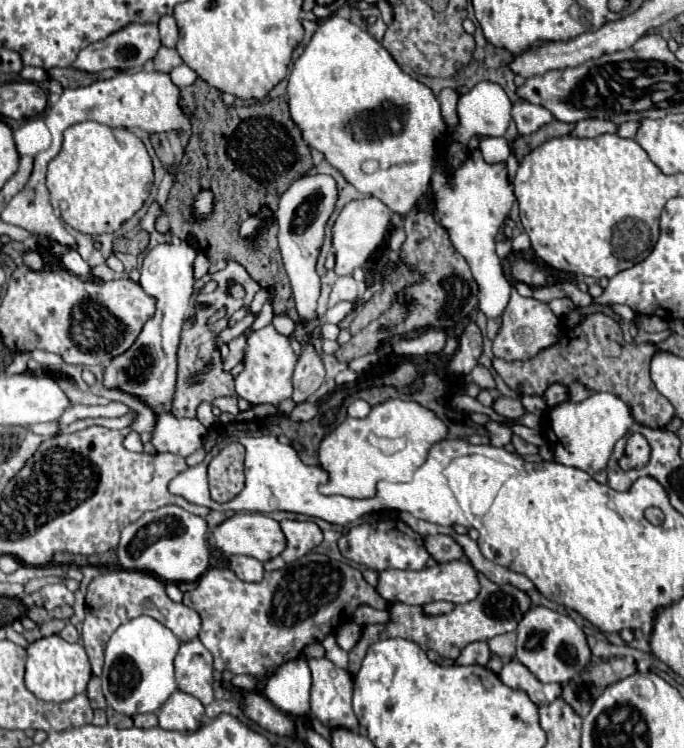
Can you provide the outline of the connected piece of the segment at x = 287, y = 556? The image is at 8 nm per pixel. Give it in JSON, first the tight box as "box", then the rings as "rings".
{"box":[265,520,323,572],"rings":[[[283,520],[281,528],[287,538],[287,548],[281,556],[265,562],[265,570],[269,570],[269,572],[279,570],[293,560],[299,560],[301,556],[305,556],[307,552],[311,552],[315,546],[319,546],[323,542],[321,528],[311,520],[305,520],[305,522]]]}

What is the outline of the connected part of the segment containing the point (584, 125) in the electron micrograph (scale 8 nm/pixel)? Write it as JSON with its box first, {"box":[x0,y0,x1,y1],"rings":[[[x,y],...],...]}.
{"box":[573,118,619,138],"rings":[[[589,118],[589,120],[581,120],[581,122],[577,122],[573,134],[575,134],[575,136],[583,136],[583,138],[595,138],[595,136],[605,134],[605,132],[615,134],[617,128],[619,128],[619,126],[617,126],[615,122],[611,122],[611,120]]]}

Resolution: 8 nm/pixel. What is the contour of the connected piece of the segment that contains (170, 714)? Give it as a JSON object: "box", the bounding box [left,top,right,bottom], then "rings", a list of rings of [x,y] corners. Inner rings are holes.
{"box":[157,692,203,732],"rings":[[[173,692],[169,700],[159,708],[157,718],[163,730],[177,730],[177,732],[193,732],[199,728],[199,718],[203,712],[203,704],[187,694],[187,692]]]}

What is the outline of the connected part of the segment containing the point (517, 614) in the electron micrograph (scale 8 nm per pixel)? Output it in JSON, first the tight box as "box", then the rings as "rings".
{"box":[349,574,531,674],"rings":[[[479,574],[481,580],[481,592],[475,600],[465,602],[465,604],[457,604],[449,614],[441,614],[441,616],[427,616],[423,612],[421,606],[407,606],[407,604],[391,604],[389,606],[389,622],[387,624],[371,624],[371,626],[363,626],[361,630],[361,640],[355,644],[355,648],[349,650],[349,672],[357,674],[361,660],[365,658],[367,648],[377,642],[377,640],[385,640],[385,638],[405,638],[411,640],[415,644],[419,644],[423,650],[435,650],[437,654],[441,654],[443,658],[457,658],[459,652],[477,640],[489,640],[497,634],[505,634],[505,632],[513,632],[517,628],[517,620],[521,620],[521,616],[531,608],[531,600],[525,592],[513,588],[511,584],[499,586],[489,582],[483,574]]]}

